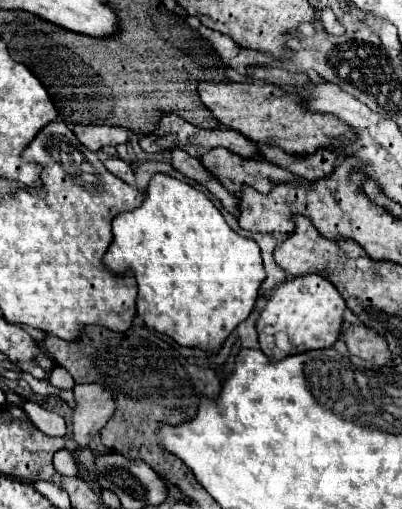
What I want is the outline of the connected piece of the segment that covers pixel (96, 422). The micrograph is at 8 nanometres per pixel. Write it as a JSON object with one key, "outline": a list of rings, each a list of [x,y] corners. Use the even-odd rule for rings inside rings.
{"outline":[[[74,385],[74,397],[76,397],[76,409],[74,409],[74,441],[84,447],[92,441],[96,433],[106,425],[106,421],[114,415],[116,403],[110,391],[106,391],[102,385]]]}

